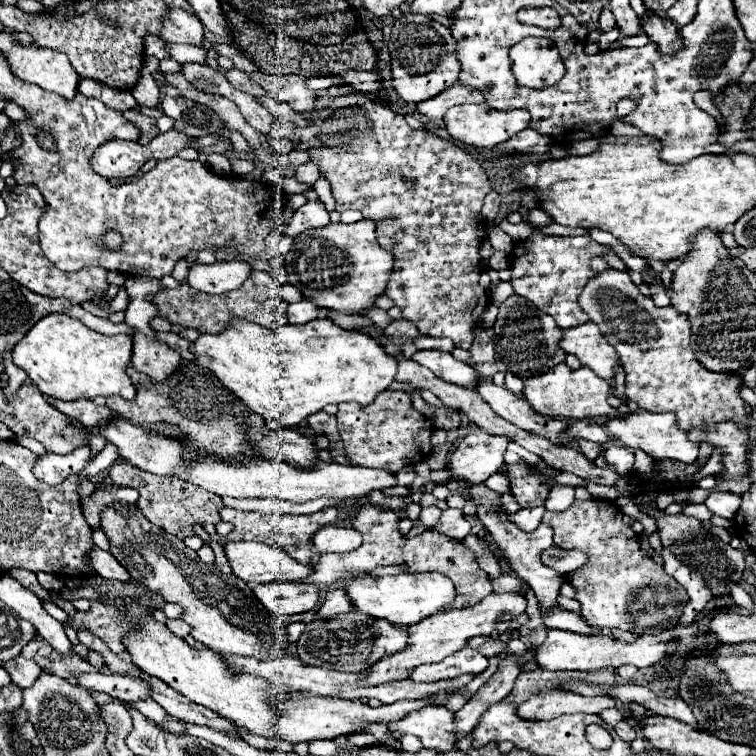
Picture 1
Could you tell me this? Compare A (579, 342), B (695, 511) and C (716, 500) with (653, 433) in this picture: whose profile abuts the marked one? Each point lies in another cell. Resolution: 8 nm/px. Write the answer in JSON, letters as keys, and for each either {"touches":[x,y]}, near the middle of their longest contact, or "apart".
{"A":"apart","B":"apart","C":"apart"}

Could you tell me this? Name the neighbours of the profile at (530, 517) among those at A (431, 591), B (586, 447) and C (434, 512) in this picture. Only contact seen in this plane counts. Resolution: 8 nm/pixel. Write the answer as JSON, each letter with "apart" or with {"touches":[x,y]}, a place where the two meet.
{"A":"apart","B":"apart","C":"apart"}

